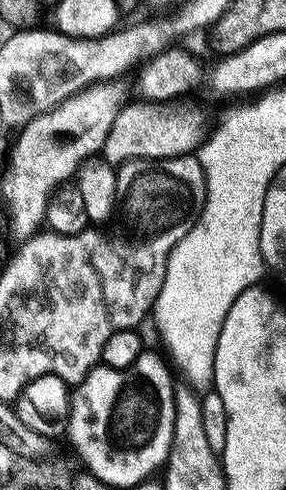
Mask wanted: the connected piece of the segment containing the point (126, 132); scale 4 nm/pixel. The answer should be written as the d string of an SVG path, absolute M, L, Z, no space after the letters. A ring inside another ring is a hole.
M132 100L132 104L122 104L115 115L115 123L111 123L111 131L107 131L107 139L103 143L100 156L108 165L120 167L129 161L158 161L164 157L183 157L192 154L198 148L201 133L201 121L193 113L168 113L164 104L156 101Z

